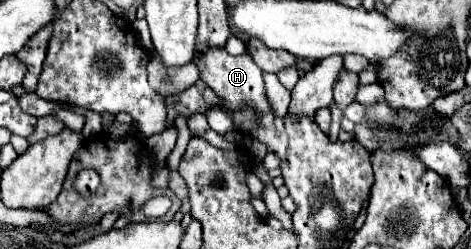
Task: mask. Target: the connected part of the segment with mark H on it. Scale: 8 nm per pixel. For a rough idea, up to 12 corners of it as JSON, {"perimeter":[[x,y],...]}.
{"perimeter":[[195,52],[201,80],[227,108],[267,112],[263,72],[249,54]]}

